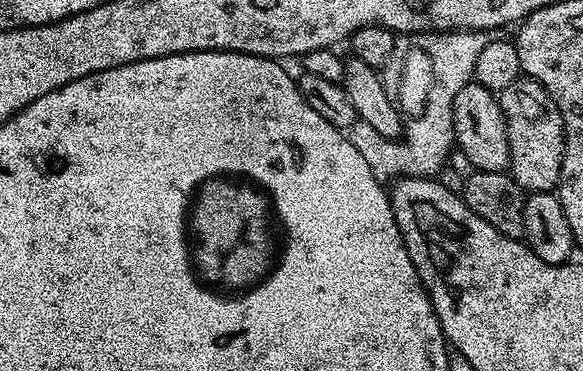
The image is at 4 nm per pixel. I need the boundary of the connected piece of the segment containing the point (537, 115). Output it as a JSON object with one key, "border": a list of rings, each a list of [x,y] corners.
{"border":[[[518,80],[499,91],[501,111],[505,114],[506,139],[509,142],[508,173],[514,182],[525,192],[549,192],[559,180],[565,151],[565,125],[557,105],[540,84],[532,80]]]}

